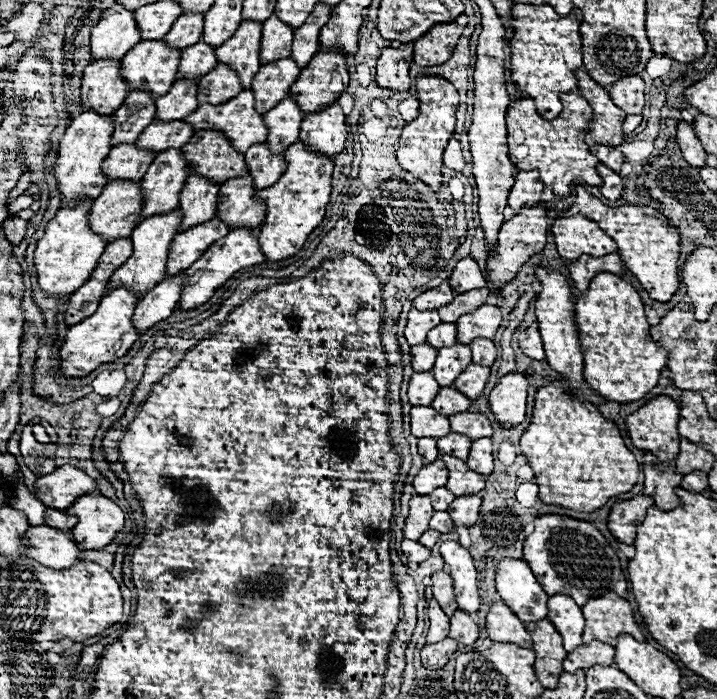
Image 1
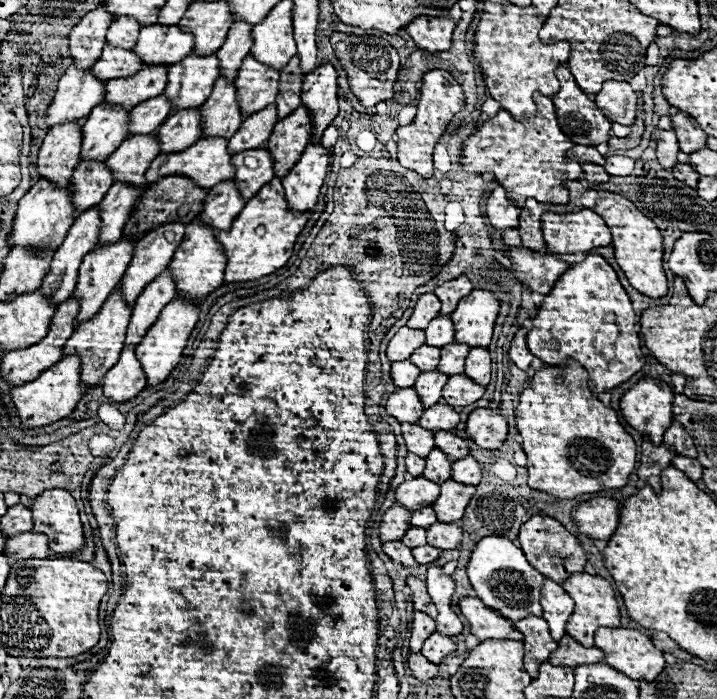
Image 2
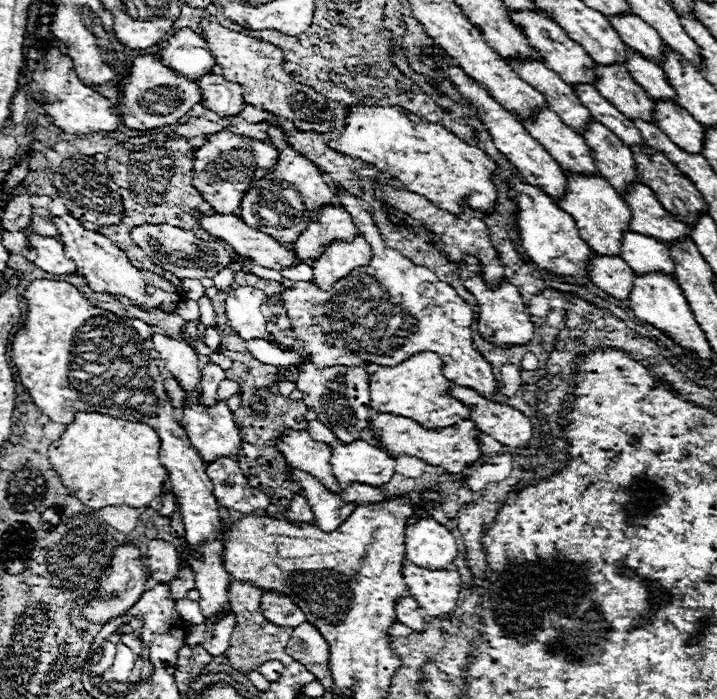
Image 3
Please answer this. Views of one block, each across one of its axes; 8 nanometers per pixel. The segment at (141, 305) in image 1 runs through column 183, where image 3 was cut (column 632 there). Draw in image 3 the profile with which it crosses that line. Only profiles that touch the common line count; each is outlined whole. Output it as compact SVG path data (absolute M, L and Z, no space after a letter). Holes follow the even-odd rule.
M596 256L590 264L592 282L616 300L628 300L634 286L634 272L620 256Z

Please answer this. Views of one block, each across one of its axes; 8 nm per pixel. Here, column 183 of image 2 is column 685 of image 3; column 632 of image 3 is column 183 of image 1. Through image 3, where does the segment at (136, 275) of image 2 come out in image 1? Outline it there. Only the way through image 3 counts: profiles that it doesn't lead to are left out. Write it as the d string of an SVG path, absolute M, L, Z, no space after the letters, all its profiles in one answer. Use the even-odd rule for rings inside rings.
M188 176L182 192L180 192L180 212L182 222L178 226L178 232L184 232L196 224L202 224L208 218L214 218L216 212L216 196L218 196L218 184L208 184L208 180L202 180L202 176Z

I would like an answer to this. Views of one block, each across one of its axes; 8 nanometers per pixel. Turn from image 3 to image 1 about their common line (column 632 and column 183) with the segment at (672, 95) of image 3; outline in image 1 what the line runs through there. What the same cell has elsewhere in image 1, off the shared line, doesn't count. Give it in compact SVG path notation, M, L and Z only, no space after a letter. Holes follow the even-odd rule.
M198 42L198 44L190 46L188 50L182 50L176 80L200 78L200 76L204 76L204 72L212 70L212 66L216 66L216 64L218 62L214 56L214 48L204 44L204 42Z

